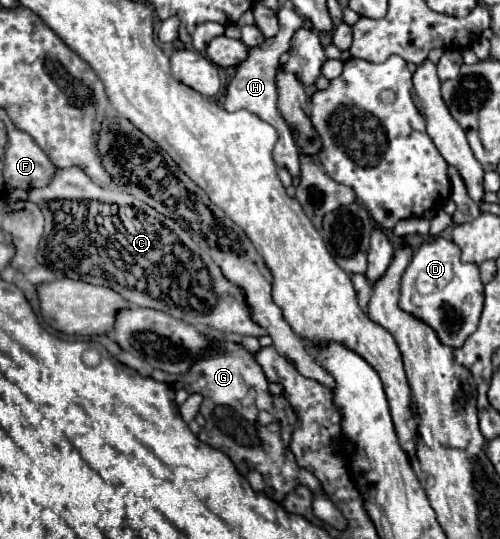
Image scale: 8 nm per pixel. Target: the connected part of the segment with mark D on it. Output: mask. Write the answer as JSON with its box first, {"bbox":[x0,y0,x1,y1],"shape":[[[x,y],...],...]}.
{"bbox":[400,237,484,349],"shape":[[[436,237],[416,251],[400,283],[400,309],[412,317],[428,323],[436,331],[440,343],[460,349],[468,335],[478,327],[484,305],[484,285],[480,281],[478,265],[464,265],[460,261],[460,247],[454,241]]]}

